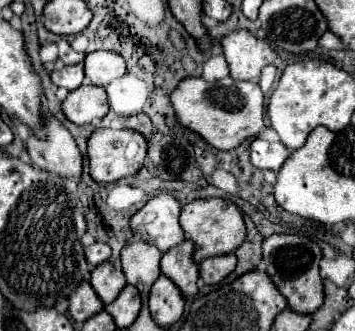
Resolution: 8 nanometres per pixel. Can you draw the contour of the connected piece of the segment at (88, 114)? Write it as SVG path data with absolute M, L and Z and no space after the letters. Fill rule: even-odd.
M84 83L78 89L70 91L68 97L62 101L62 111L74 125L88 125L96 119L102 119L108 109L110 107L106 91L90 83Z

